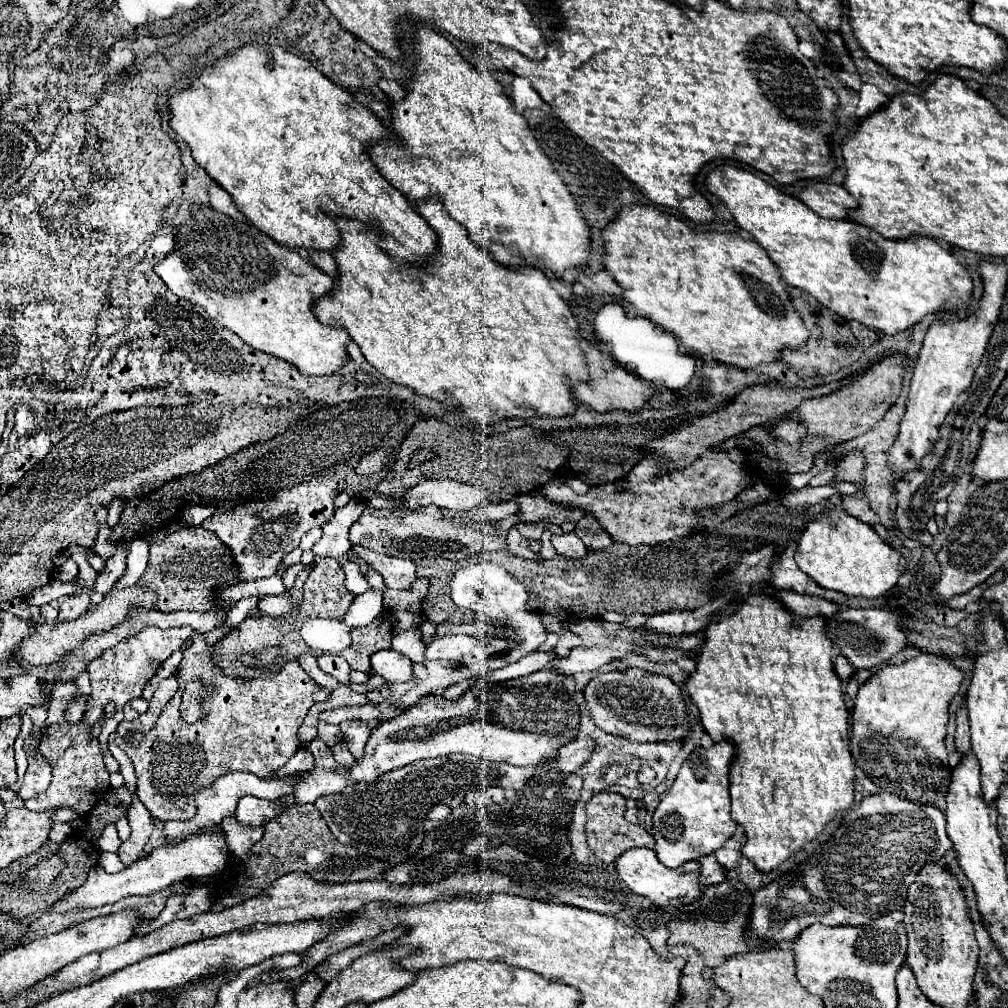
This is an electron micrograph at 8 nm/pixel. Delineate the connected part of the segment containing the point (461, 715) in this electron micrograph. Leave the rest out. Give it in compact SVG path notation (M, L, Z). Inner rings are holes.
M539 670L507 682L485 682L481 686L473 686L457 700L447 700L441 694L425 696L401 716L375 726L361 760L355 760L351 766L337 764L331 748L323 740L315 738L307 746L307 750L315 754L315 768L291 774L293 792L289 796L293 798L293 804L311 804L321 796L343 792L349 784L373 782L381 774L407 766L415 760L459 752L513 766L531 766L551 760L559 746L575 738L579 726L573 692L575 682L571 676L563 676L555 670ZM413 728L419 728L419 738L411 738Z

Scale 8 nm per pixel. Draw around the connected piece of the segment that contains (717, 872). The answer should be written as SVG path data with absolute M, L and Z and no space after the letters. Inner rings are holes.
M713 854L703 856L697 862L699 862L699 868L701 868L701 876L699 876L701 884L719 884L719 882L725 880L725 872L721 870L721 866L715 860Z

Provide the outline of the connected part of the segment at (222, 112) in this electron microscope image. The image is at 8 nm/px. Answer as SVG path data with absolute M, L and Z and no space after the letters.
M249 42L239 46L237 50L227 52L225 56L221 56L219 60L215 60L209 68L201 70L199 76L191 82L189 88L173 94L169 98L169 112L171 112L171 120L169 126L171 130L191 148L191 154L195 158L195 162L207 170L207 174L223 188L231 194L231 198L235 200L237 210L253 224L257 226L261 232L265 232L267 236L271 236L275 242L289 246L289 248L315 248L315 250L327 250L331 252L333 248L339 246L339 230L337 224L331 220L329 214L335 212L335 216L345 216L345 218L353 218L353 220L365 220L369 226L373 226L381 236L383 236L383 244L381 248L385 252L389 252L395 260L399 260L399 264L409 264L409 262L421 262L427 260L433 252L435 252L435 244L437 244L437 236L433 232L433 228L427 224L425 218L421 218L415 208L411 208L411 202L397 190L393 188L377 170L377 166L371 162L371 158L365 152L367 144L373 144L375 140L381 138L391 138L393 134L381 124L379 118L375 118L375 114L371 110L367 110L363 104L355 102L353 94L345 88L339 88L335 82L327 80L327 76L323 76L311 62L283 50L281 46L263 46L259 42Z

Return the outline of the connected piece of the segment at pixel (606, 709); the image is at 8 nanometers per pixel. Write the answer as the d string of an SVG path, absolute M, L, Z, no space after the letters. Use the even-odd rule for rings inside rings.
M627 668L623 672L613 670L589 680L583 696L591 720L607 734L631 742L659 742L683 740L689 732L681 690L667 676L649 674L641 668Z

